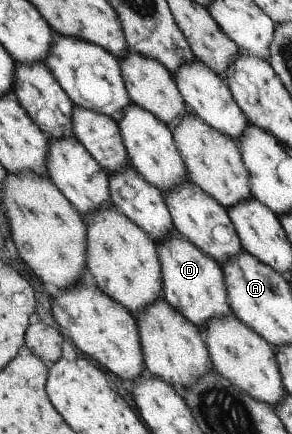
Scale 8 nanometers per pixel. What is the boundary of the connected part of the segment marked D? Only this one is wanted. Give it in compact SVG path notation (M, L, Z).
M175 230L170 231L170 233L172 235L168 235L166 239L162 239L160 243L156 244L164 301L200 330L206 329L206 323L210 323L210 319L222 319L224 315L230 317L232 311L227 303L226 285L224 285L225 275L222 274L221 267L210 257L204 255L200 249L196 249L192 243L185 241Z

